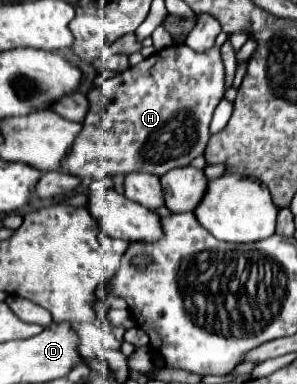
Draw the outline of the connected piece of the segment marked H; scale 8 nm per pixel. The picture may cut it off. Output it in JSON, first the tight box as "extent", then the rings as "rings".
{"extent":[63,45,225,179],"rings":[[[187,45],[165,47],[89,93],[89,115],[63,169],[81,179],[103,179],[103,175],[135,171],[161,177],[175,167],[185,167],[203,155],[211,115],[223,95],[225,67],[217,45],[209,51],[193,51]]]}

